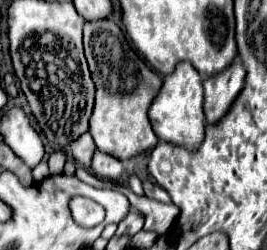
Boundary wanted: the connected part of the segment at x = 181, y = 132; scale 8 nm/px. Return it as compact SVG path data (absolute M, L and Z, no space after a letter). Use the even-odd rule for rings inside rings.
M187 61L177 63L171 75L165 75L161 91L153 97L153 105L149 107L149 121L153 131L161 141L171 141L177 145L187 145L195 149L203 139L203 87L201 77Z

